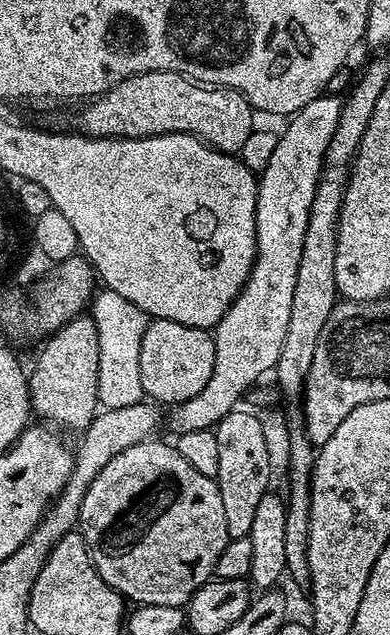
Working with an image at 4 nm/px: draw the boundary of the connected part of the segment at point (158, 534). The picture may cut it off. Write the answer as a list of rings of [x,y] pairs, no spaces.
[[[149,439],[138,442],[134,447],[114,455],[114,459],[110,459],[110,463],[106,463],[106,467],[102,467],[102,471],[96,476],[94,483],[90,483],[90,487],[82,499],[78,531],[88,544],[88,553],[92,556],[92,565],[98,571],[98,575],[102,575],[102,579],[109,587],[119,591],[121,597],[129,602],[142,605],[184,607],[194,595],[194,591],[198,591],[198,587],[205,585],[215,574],[218,559],[229,543],[230,538],[226,531],[226,511],[222,511],[222,495],[219,484],[213,478],[194,471],[194,467],[190,467],[190,463],[186,463],[186,459],[182,459],[182,455],[178,455],[178,451],[171,444],[163,445],[162,442],[156,440]]]

